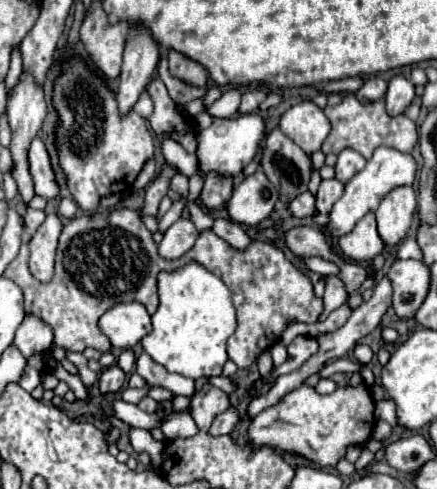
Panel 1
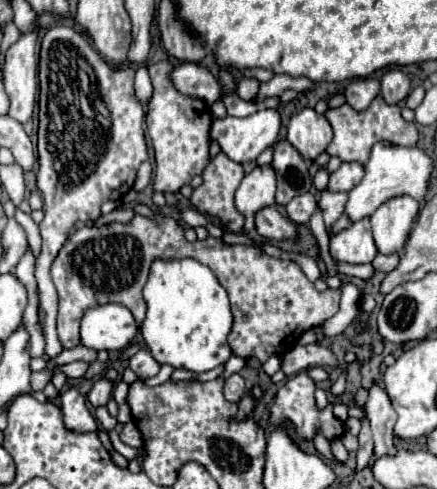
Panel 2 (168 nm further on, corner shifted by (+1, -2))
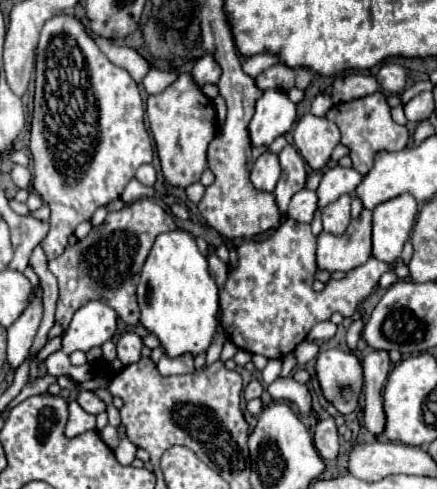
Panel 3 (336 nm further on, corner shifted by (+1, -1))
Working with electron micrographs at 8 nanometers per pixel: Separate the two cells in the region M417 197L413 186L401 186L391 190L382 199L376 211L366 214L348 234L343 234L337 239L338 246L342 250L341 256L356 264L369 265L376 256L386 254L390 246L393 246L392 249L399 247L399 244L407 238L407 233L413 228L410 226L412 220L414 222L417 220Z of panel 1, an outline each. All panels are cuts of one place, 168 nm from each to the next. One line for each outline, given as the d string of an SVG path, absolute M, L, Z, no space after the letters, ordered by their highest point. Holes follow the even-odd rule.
M413 186L394 188L373 212L377 223L377 231L385 247L392 249L407 238L407 233L412 230L412 220L416 222L418 216L417 193Z
M369 212L338 240L341 256L356 264L369 265L373 258L386 254L387 248L377 231L375 214Z

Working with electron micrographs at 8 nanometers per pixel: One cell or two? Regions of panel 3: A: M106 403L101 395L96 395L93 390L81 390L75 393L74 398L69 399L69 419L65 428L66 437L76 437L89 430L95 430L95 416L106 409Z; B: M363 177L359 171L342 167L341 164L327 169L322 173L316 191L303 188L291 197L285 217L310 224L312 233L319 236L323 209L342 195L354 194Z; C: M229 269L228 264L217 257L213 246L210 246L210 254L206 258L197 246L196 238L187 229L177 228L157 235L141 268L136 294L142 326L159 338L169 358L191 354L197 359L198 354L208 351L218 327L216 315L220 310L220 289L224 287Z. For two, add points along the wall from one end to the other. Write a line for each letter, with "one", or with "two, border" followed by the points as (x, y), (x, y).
A: two, border (74, 397), (83, 409), (94, 416)
B: two, border (316, 191), (317, 208), (313, 213), (310, 223)
C: two, border (208, 258), (207, 264), (210, 273), (219, 290)

